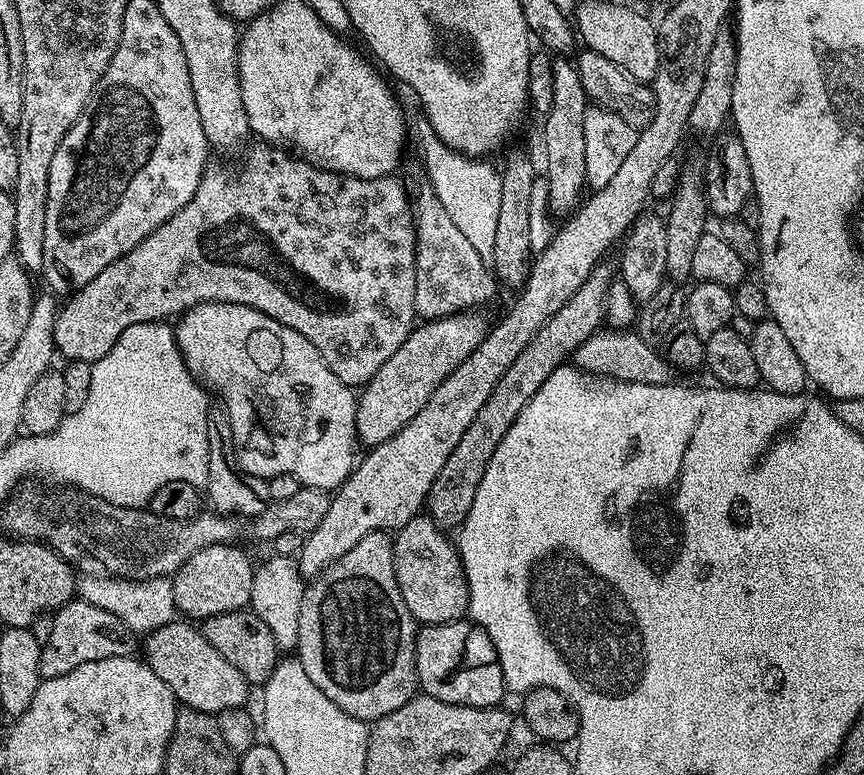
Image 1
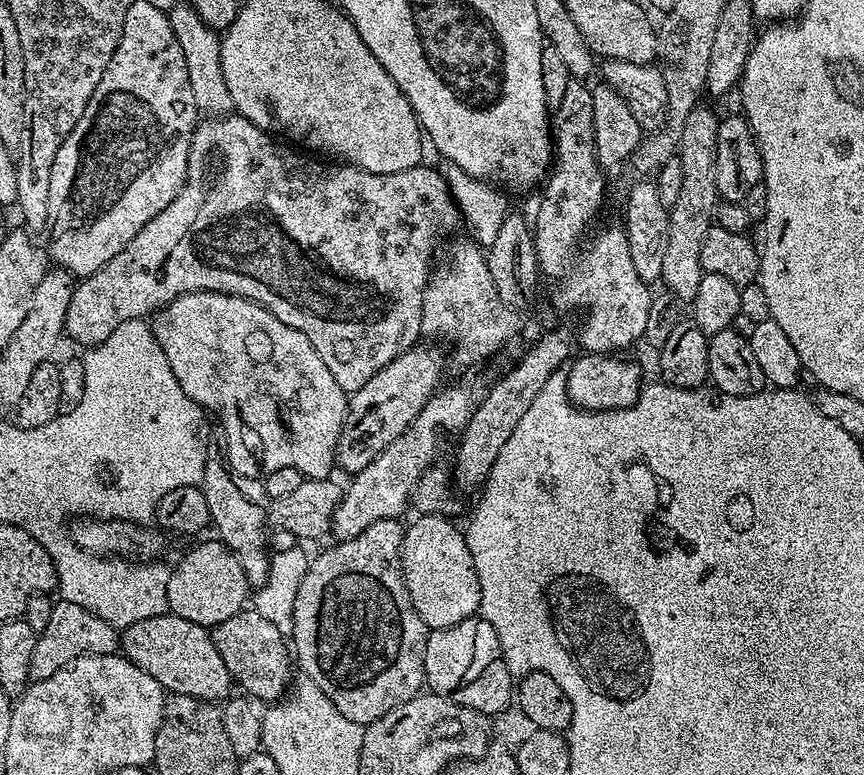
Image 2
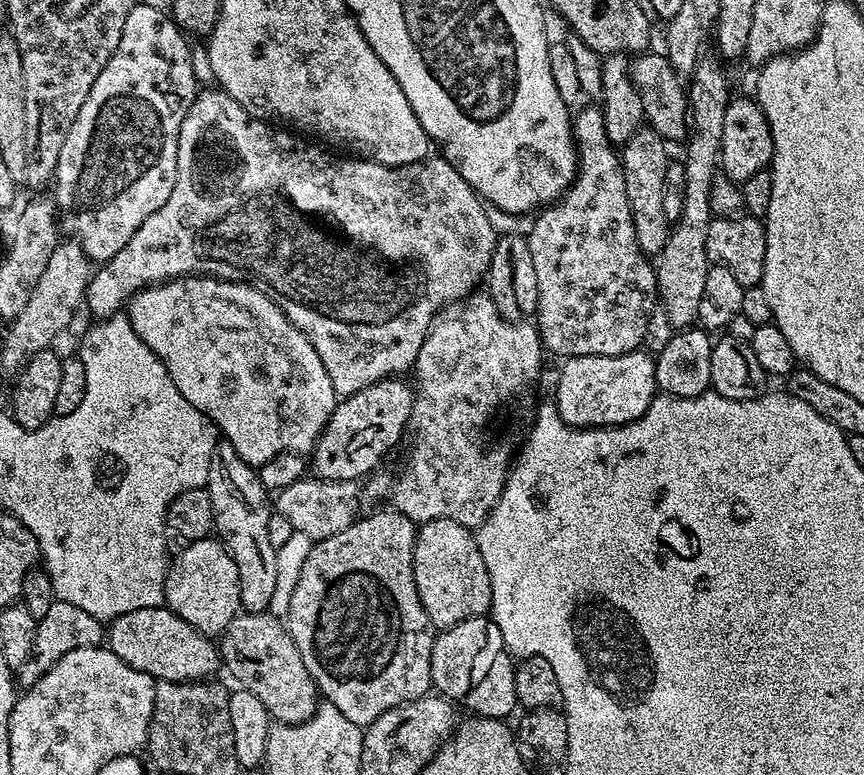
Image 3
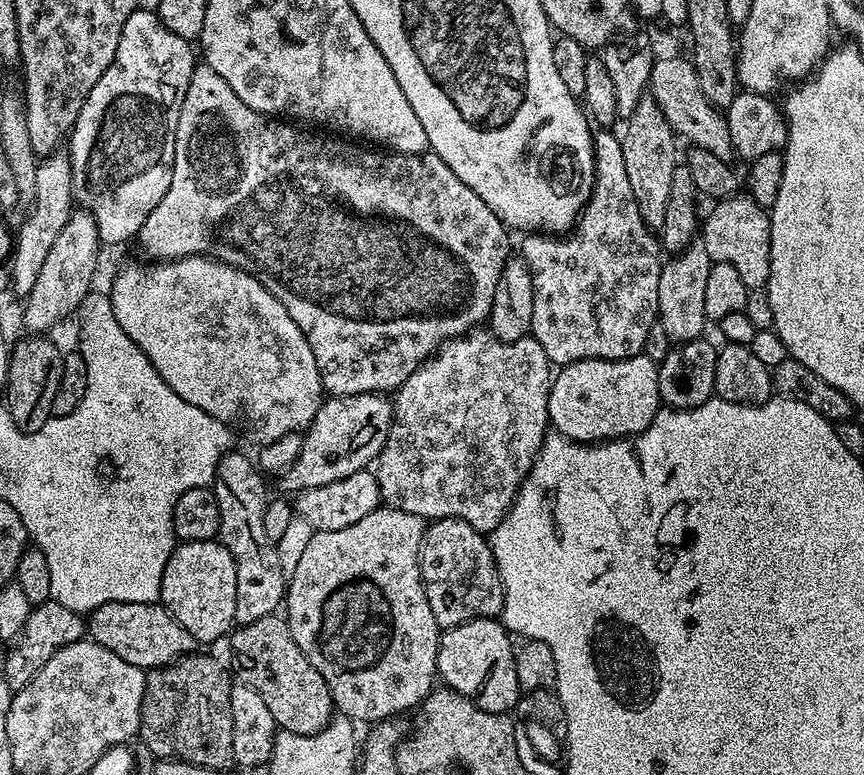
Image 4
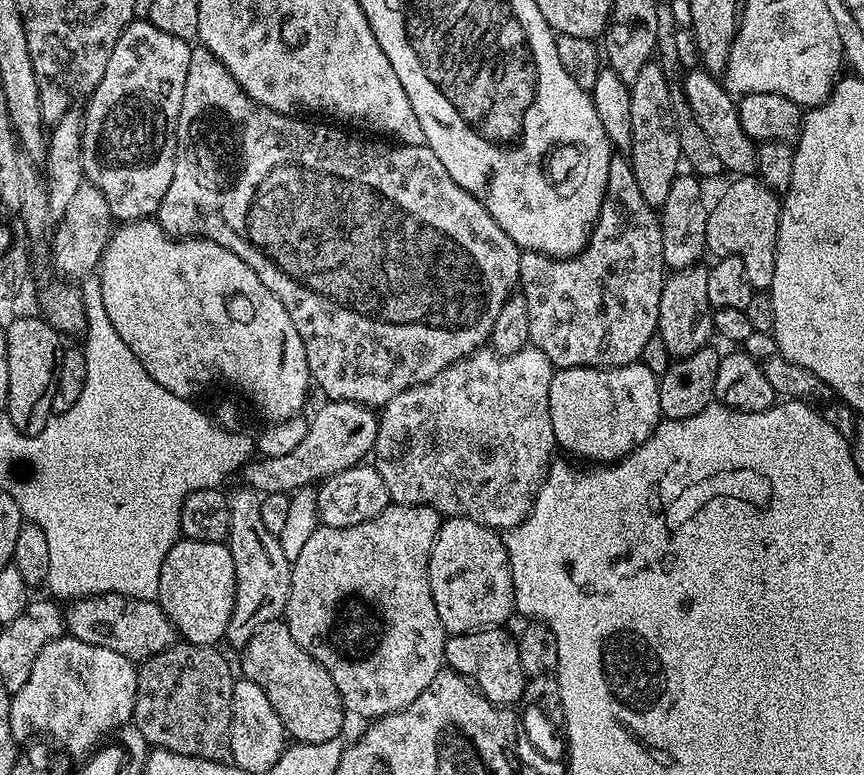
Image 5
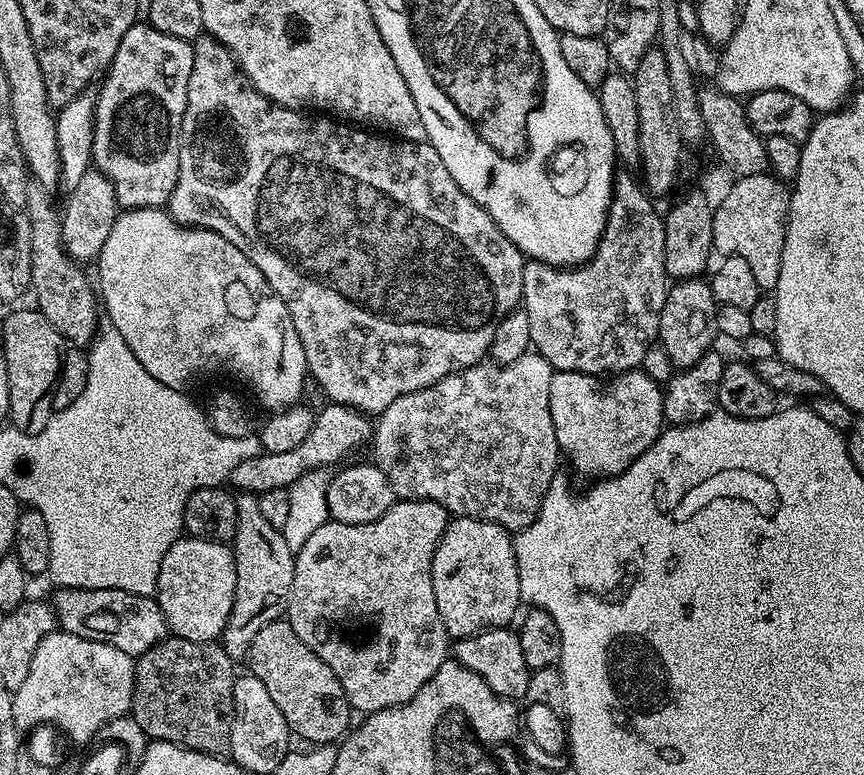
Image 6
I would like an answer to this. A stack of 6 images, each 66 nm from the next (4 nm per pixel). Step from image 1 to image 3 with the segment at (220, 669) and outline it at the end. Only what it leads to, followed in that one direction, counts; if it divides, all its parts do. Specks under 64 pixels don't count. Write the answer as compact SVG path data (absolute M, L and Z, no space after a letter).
M167 606L130 610L130 614L111 620L106 628L106 647L118 654L126 666L150 674L157 682L204 682L222 664L217 645L194 630L190 622L182 622Z

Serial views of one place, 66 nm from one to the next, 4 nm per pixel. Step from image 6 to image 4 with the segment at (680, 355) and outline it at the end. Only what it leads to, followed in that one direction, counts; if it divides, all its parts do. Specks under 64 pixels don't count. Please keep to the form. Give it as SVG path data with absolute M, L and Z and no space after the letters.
M702 242L688 244L681 252L663 261L658 278L658 322L676 344L699 340L705 335L704 324L709 323L706 314L706 278L710 278L713 263Z

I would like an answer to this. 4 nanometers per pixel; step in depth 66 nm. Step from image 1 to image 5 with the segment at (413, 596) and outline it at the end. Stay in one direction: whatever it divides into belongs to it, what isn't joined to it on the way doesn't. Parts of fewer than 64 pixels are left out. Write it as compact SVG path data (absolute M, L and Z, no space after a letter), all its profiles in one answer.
M465 516L447 517L430 550L428 577L438 618L442 618L448 636L498 628L507 625L507 620L514 616L516 599L508 552L501 533L495 528L488 528Z

